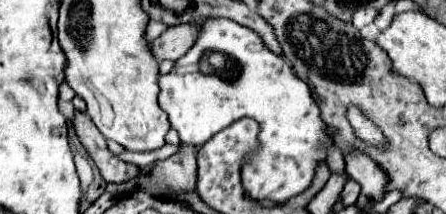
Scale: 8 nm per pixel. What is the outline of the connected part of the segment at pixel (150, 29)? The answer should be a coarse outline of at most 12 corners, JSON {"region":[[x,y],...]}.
{"region":[[150,20],[145,38],[152,42],[167,28],[164,23]]}

